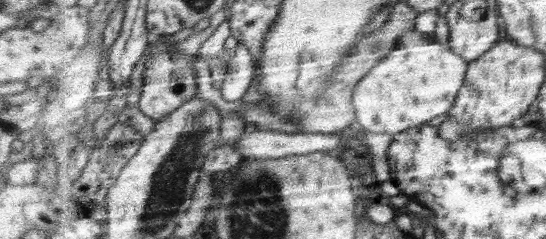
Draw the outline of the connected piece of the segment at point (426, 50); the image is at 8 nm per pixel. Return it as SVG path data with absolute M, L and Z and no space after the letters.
M418 30L407 32L399 40L398 48L373 68L356 87L354 102L357 108L357 120L365 130L392 135L408 131L412 127L437 122L439 116L451 112L457 103L458 95L465 86L469 64L468 60L454 52L448 44L444 45L441 41Z

